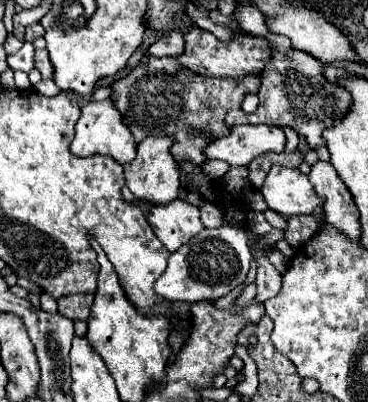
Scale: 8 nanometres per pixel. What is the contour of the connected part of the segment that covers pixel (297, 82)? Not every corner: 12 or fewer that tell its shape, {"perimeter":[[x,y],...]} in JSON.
{"perimeter":[[307,52],[261,72],[259,108],[227,124],[275,124],[323,146],[351,96]]}

